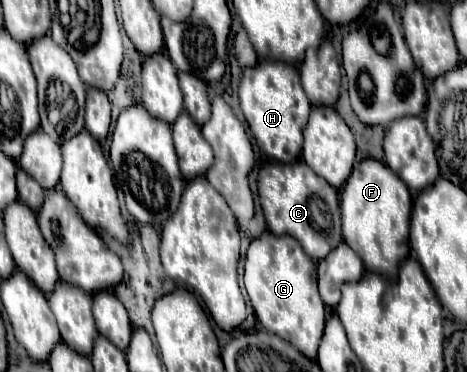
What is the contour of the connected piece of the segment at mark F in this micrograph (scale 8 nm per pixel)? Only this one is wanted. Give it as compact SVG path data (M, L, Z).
M364 158L354 164L340 194L342 234L370 272L378 272L390 280L396 278L398 264L410 254L410 210L412 196L406 190L406 184L396 174L390 174L390 168L384 162Z

